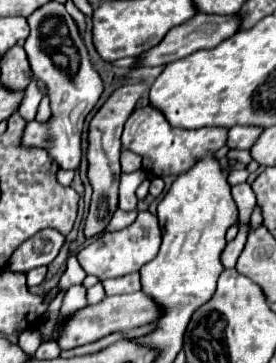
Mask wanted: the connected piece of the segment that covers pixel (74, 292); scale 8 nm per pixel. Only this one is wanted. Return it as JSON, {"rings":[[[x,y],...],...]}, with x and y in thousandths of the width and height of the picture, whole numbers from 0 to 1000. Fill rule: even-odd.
{"rings":[[[264,785],[243,796],[236,807],[236,824],[228,824],[228,846],[221,846],[221,868],[214,868],[214,884],[250,873],[264,857],[308,846],[315,829],[308,829],[308,791],[293,785]]]}

